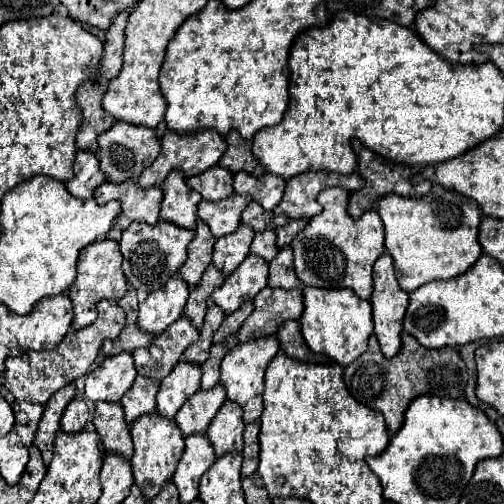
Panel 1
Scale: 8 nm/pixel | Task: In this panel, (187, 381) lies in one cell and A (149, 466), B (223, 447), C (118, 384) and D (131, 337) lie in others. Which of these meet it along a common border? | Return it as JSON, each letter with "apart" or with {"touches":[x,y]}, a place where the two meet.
{"A":{"touches":[164,416]},"B":"apart","C":"apart","D":"apart"}

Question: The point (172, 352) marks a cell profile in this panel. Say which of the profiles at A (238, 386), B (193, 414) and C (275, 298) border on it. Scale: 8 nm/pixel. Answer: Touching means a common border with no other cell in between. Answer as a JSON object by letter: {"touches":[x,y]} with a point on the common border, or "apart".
{"A":"apart","B":"apart","C":"apart"}

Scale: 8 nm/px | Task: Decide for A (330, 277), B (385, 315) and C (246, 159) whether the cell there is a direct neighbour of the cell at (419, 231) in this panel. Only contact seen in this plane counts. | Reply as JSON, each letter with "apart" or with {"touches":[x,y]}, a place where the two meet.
{"A":{"touches":[382,227]},"B":{"touches":[394,273]},"C":"apart"}

